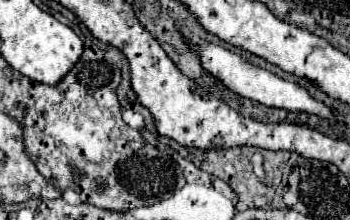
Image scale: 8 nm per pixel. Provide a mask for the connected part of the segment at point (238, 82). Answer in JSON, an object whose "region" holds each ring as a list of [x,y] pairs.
{"region":[[[190,41],[190,47],[200,55],[200,61],[202,61],[206,71],[210,71],[218,81],[222,81],[230,91],[234,91],[234,93],[238,93],[246,99],[258,101],[258,103],[268,105],[268,107],[282,107],[282,109],[288,109],[288,111],[306,111],[306,113],[314,113],[314,115],[320,115],[320,117],[326,117],[326,119],[332,117],[330,109],[324,103],[310,97],[308,91],[302,89],[300,85],[296,85],[292,81],[284,81],[284,79],[276,77],[274,73],[270,73],[266,69],[254,67],[248,61],[244,61],[240,55],[230,53],[228,49],[224,49],[220,45],[212,45],[212,43],[204,45],[204,43],[192,43]]]}

